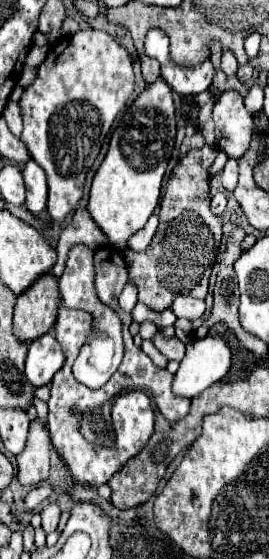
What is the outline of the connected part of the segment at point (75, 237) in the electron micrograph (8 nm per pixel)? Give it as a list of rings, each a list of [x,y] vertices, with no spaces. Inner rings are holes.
[[[78,209],[72,217],[72,221],[62,229],[60,241],[58,241],[58,261],[52,269],[52,275],[58,279],[64,273],[66,267],[66,257],[68,251],[72,249],[72,245],[90,245],[90,249],[100,249],[104,245],[108,245],[106,235],[100,231],[100,227],[92,221],[90,213],[86,209]]]

